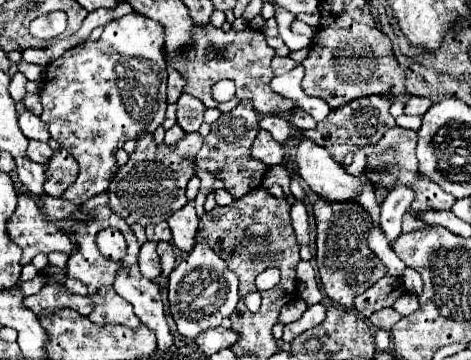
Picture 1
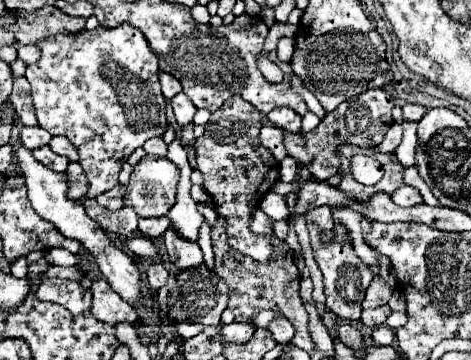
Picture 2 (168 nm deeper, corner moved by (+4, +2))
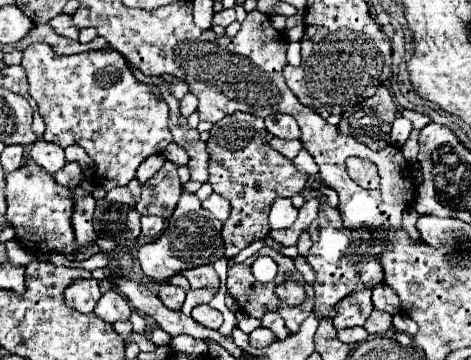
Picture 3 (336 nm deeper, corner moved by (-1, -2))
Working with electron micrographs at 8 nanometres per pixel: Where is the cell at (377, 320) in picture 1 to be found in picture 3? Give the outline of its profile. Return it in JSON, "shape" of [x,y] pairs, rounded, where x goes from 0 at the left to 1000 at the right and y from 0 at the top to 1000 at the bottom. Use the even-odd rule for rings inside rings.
{"shape":[[[792,861],[788,878],[775,889],[771,911],[775,911],[783,928],[813,928],[813,922],[822,922],[822,917],[830,911],[830,889],[834,889],[830,872]]]}

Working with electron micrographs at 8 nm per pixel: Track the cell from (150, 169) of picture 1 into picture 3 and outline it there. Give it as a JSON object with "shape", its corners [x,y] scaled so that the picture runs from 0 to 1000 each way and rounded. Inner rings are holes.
{"shape":[[[350,450],[346,467],[316,506],[304,511],[299,556],[287,567],[295,594],[329,594],[342,606],[359,606],[372,583],[372,567],[384,544],[384,506],[376,489],[376,461],[367,450]]]}

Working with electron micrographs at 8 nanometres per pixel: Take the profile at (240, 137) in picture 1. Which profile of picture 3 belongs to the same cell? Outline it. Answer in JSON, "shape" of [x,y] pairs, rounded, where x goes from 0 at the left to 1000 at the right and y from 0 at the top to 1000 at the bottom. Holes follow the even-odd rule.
{"shape":[[[499,311],[456,339],[444,372],[444,511],[495,572],[486,611],[473,622],[469,656],[478,667],[482,717],[499,717],[520,683],[563,661],[575,644],[575,628],[567,622],[567,589],[575,567],[588,550],[622,550],[626,539],[639,539],[656,489],[626,472],[618,444],[571,406],[563,344],[537,317]]]}

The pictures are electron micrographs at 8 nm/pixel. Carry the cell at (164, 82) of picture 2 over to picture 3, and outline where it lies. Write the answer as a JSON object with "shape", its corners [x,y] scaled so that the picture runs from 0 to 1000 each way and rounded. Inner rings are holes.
{"shape":[[[346,211],[346,222],[359,233],[359,244],[363,244],[367,267],[372,267],[372,272],[380,272],[380,278],[384,278],[384,272],[397,261],[397,250],[401,250],[401,244],[397,244],[397,233],[389,233],[389,222],[372,222],[367,211]]]}

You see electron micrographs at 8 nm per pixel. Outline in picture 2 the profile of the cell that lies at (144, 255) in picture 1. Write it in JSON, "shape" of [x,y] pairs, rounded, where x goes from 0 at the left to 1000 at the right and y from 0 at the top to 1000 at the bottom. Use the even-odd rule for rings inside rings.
{"shape":[[[323,728],[323,733],[310,739],[310,767],[314,767],[318,794],[323,794],[327,806],[335,806],[335,800],[352,783],[352,772],[357,772],[357,750],[352,750],[348,733],[340,733],[340,728]]]}

